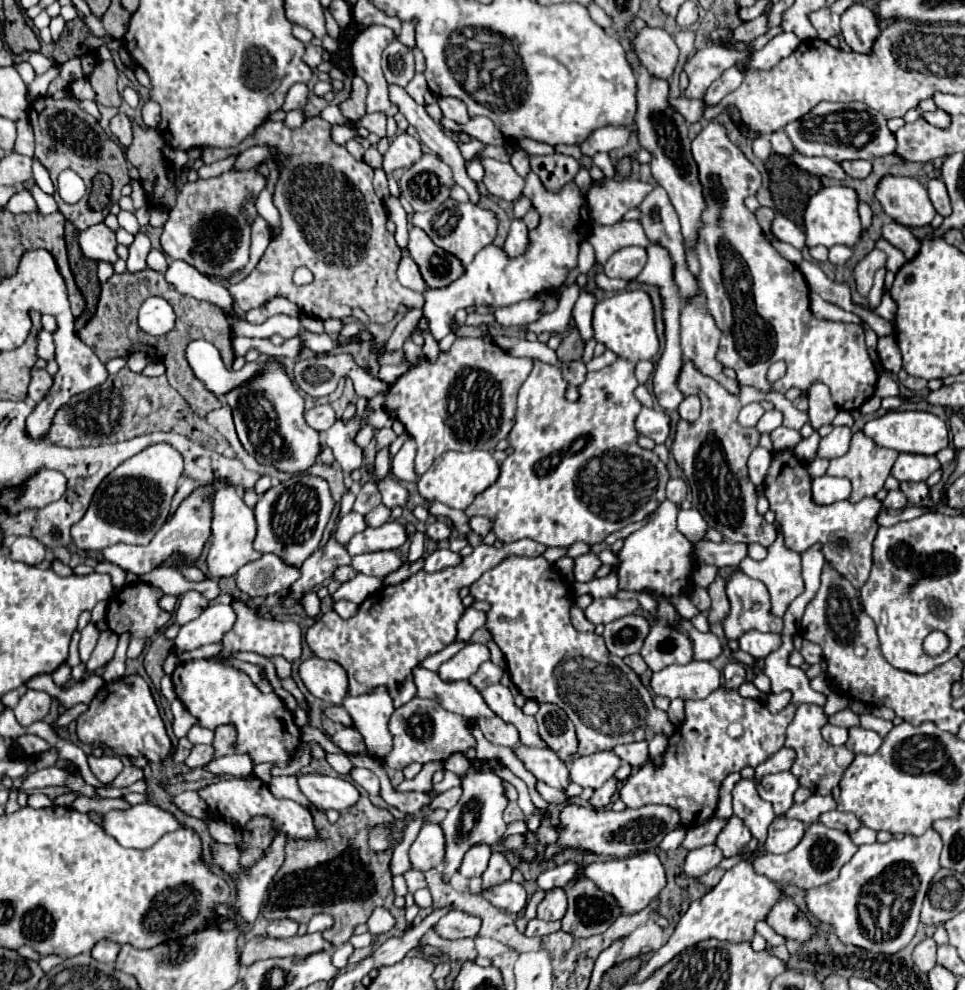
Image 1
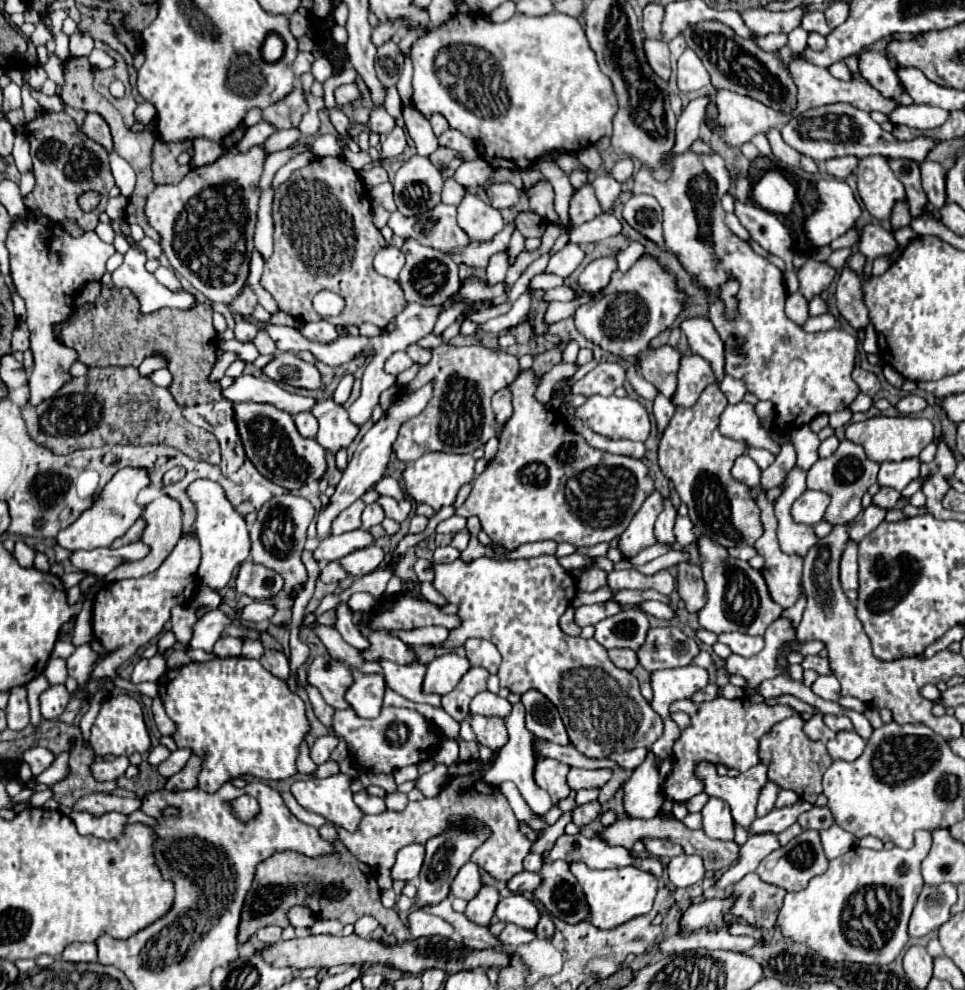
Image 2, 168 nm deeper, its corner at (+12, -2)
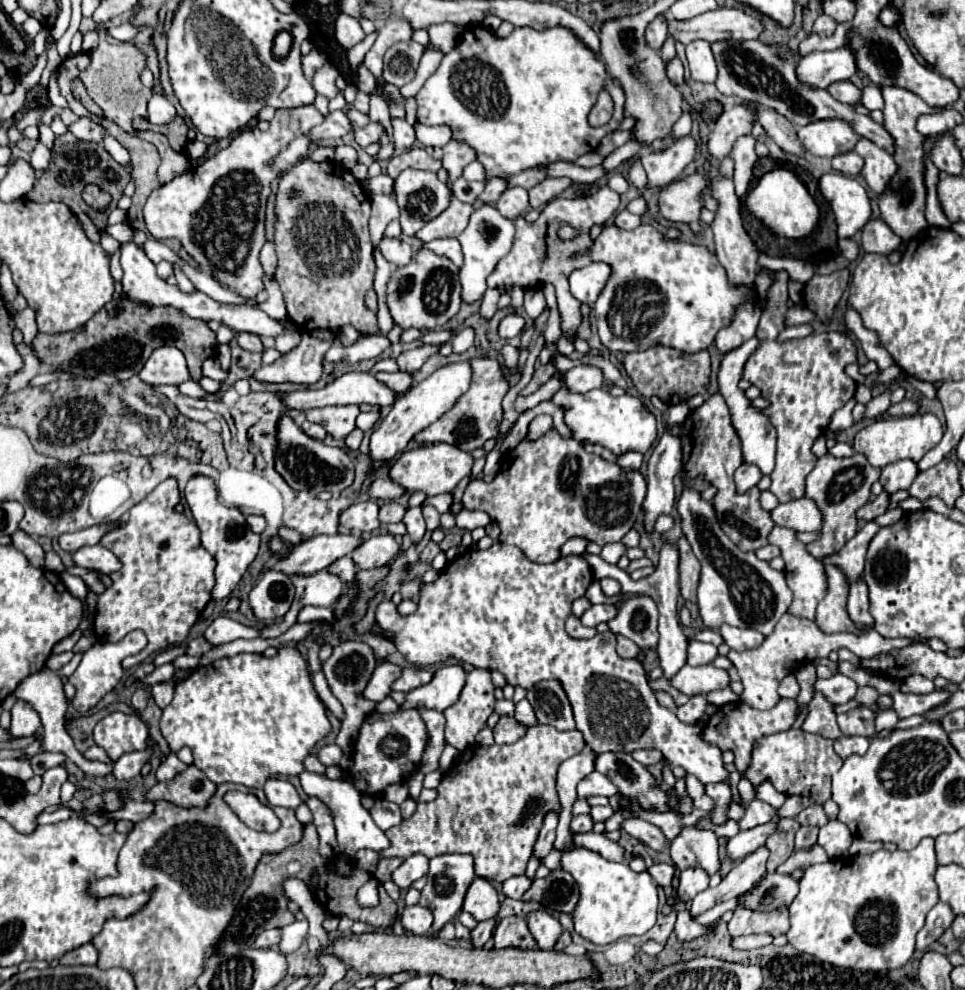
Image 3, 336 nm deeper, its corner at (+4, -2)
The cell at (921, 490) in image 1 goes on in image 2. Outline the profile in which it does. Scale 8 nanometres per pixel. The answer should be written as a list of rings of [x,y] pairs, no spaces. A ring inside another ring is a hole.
[[[880,488],[880,492],[874,496],[874,504],[876,506],[882,506],[882,508],[886,508],[886,510],[890,510],[890,508],[894,508],[896,506],[896,502],[902,498],[902,494],[898,492],[898,490],[894,490],[894,488]]]

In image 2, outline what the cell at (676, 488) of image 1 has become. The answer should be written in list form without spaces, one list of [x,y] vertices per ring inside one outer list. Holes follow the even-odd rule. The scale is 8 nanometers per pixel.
[[[664,498],[664,510],[660,512],[660,516],[656,520],[656,526],[654,526],[654,534],[656,534],[658,542],[666,542],[666,544],[676,542],[674,532],[672,532],[674,520],[676,520],[676,508],[674,508],[670,498]]]

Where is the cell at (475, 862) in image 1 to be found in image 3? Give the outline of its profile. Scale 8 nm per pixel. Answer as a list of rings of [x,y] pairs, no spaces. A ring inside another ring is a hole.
[[[476,878],[466,894],[464,912],[472,914],[476,922],[482,922],[482,920],[498,918],[498,910],[500,910],[500,902],[492,884],[484,878]]]

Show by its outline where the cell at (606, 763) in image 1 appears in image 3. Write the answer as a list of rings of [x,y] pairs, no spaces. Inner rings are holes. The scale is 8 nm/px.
[[[592,772],[578,784],[578,798],[590,798],[590,796],[614,796],[618,794],[618,788],[600,772]]]

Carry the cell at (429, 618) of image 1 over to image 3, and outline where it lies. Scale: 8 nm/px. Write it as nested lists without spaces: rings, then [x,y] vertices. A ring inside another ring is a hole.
[[[580,536],[570,538],[570,540],[562,546],[562,556],[568,556],[568,554],[582,554],[582,552],[586,550],[586,546],[588,546],[588,540],[586,540],[586,538],[580,538]]]

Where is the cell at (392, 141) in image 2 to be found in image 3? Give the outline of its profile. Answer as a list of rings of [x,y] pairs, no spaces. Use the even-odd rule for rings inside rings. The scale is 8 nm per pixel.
[[[392,118],[392,126],[394,126],[394,144],[396,144],[396,150],[412,148],[412,144],[416,142],[414,128],[404,118]]]

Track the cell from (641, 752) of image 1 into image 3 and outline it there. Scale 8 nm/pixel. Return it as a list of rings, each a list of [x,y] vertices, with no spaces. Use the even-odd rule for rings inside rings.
[[[636,750],[632,756],[634,756],[634,760],[642,762],[644,766],[656,764],[656,762],[660,762],[664,758],[664,754],[660,750]]]

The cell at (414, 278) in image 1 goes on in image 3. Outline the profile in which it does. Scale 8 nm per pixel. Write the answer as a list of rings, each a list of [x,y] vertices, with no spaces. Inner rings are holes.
[[[384,236],[380,240],[380,252],[394,266],[404,266],[412,258],[412,248],[406,242],[402,242],[400,238],[386,238]]]

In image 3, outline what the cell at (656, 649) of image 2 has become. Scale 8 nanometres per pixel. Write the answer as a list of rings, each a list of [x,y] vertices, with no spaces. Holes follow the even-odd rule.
[[[688,642],[688,664],[700,666],[710,664],[718,656],[718,650],[714,644],[702,644],[702,642]]]

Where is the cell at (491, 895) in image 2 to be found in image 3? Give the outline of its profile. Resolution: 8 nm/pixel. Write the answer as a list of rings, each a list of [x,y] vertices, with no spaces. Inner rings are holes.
[[[478,922],[478,926],[472,930],[472,936],[470,936],[470,942],[472,942],[472,948],[482,948],[488,938],[492,936],[492,930],[494,930],[494,922]]]

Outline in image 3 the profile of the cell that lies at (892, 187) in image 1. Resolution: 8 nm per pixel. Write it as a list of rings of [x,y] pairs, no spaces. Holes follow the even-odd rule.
[[[860,138],[854,146],[854,152],[858,152],[864,158],[862,176],[866,184],[880,194],[886,188],[886,182],[894,176],[894,158],[888,150],[876,146],[868,138]]]

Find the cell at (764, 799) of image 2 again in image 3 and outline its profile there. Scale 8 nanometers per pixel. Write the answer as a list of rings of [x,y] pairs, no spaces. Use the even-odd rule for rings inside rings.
[[[752,800],[746,808],[744,818],[738,824],[740,824],[740,830],[750,830],[750,828],[766,824],[774,818],[776,818],[776,810],[770,804],[762,802],[762,800]]]

